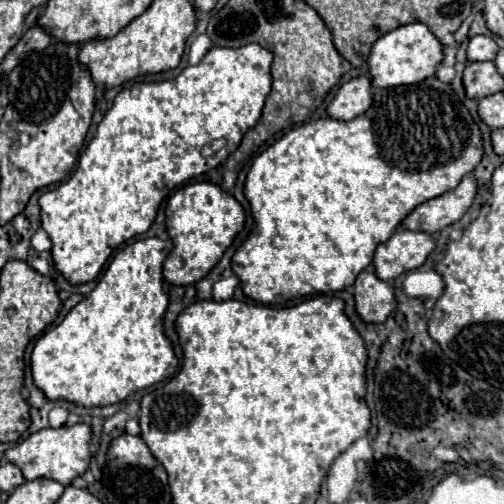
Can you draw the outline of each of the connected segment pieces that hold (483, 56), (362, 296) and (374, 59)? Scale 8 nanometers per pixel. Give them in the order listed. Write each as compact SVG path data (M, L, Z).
M472 36L468 44L468 60L494 60L498 50L498 44L490 36Z
M364 270L354 282L356 310L368 324L382 324L396 310L394 286L376 276L374 270Z
M406 24L400 26L386 36L378 38L372 46L368 66L372 74L372 86L378 88L394 88L396 84L418 84L428 76L436 74L436 68L444 60L444 46L442 42L432 36L432 30L426 24Z

